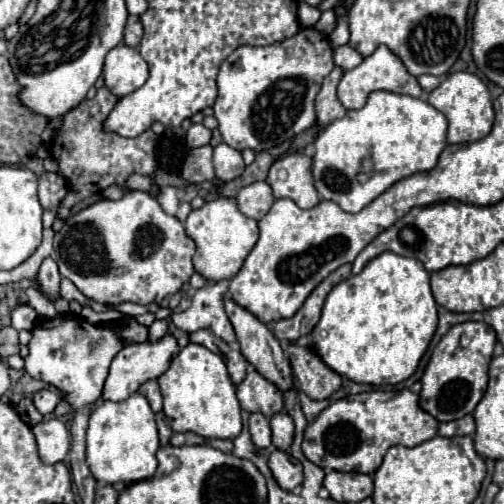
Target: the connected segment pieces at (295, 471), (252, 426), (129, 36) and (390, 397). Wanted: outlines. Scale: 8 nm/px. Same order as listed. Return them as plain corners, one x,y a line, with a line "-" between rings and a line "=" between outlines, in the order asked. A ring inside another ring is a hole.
275,449
269,455
269,469
277,479
279,487
285,491
293,491
303,483
303,465
297,459
293,459
287,451
=
251,413
249,417
249,431
251,431
251,439
259,449
265,449
271,445
271,427
269,427
269,419
261,413
=
129,15
129,21
127,21
127,27
125,27
125,39
123,41
129,47
137,47
139,41
141,41
141,37
143,37
143,25
141,25
139,17
=
371,391
355,397
333,401
319,417
307,425
303,453
305,457
323,467
345,473
375,473
383,461
383,455
393,445
415,447
437,435
437,419
425,415
417,403
419,395
401,391

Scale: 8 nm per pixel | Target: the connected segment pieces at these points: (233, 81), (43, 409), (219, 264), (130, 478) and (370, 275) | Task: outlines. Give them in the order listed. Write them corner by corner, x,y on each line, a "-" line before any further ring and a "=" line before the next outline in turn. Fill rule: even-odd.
311,27
301,29
297,35
283,39
279,43
267,45
267,47
241,45
235,53
231,53
221,63
219,75
217,75
219,97
213,109
219,121
219,131
221,131
223,141
237,151
243,151
243,149
265,151
265,149
271,149
273,145
293,139
297,133
311,127
315,123
315,105
313,105
315,95
321,89
321,81
335,67
331,55
333,51
331,51
327,37
=
41,389
37,393
33,393
33,405
37,407
37,411
41,415
49,415
53,413
53,409
57,407
57,403
61,401
61,397
49,389
=
213,199
207,201
201,209
195,209
189,213
185,221
185,233
195,241
197,251
193,255
195,271
207,279
207,281
221,281
231,279
241,269
245,257
255,247
259,239
259,227
257,221
245,217
233,199
=
133,393
129,399
113,403
113,401
103,401
101,407
93,409
89,415
89,427
87,427
87,465
93,473
93,477
99,483
137,483
143,479
151,479
157,469
157,459
155,453
160,447
159,435
157,435
157,425
155,425
155,415
147,403
147,399
139,393
=
385,251
359,275
333,287
323,307
323,319
311,333
311,345
333,371
355,383
395,385
415,373
435,329
437,303
423,263

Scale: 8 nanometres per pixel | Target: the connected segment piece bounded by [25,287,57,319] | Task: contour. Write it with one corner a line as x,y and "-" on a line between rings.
29,287
27,291
25,291
25,295
27,295
27,299
29,299
27,303
35,309
39,317
53,319
53,317
57,315
57,311
55,311
53,303
47,298
43,298
43,295
35,288

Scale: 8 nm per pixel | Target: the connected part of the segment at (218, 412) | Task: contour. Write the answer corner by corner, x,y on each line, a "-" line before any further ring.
189,343
171,361
169,369
157,377
157,383
163,395
163,413
173,431
193,431
207,439
235,439
241,433
241,407
221,355

